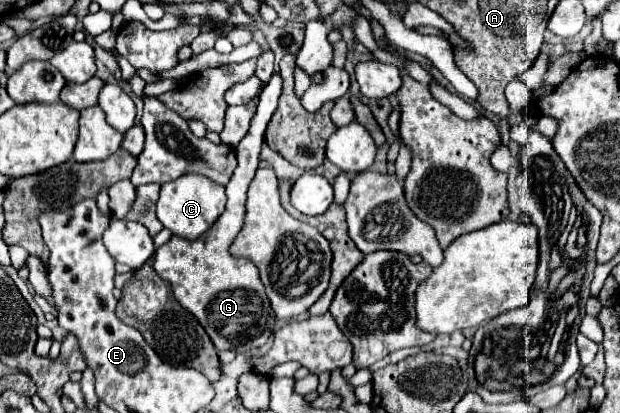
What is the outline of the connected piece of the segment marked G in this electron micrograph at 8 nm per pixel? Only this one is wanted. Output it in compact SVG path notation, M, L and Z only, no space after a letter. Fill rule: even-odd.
M273 73L271 81L261 93L259 107L247 137L235 147L239 163L231 181L225 185L227 207L223 215L209 227L207 233L203 233L203 241L201 237L189 241L173 235L163 247L157 249L157 257L153 261L157 275L171 283L173 295L179 301L179 305L197 317L197 321L203 325L203 329L207 331L217 349L251 351L263 347L273 335L275 313L265 295L263 283L259 281L259 271L247 259L235 259L229 253L229 245L233 243L245 221L245 193L257 171L265 125L269 123L273 111L277 109L279 93L281 93L281 75Z

